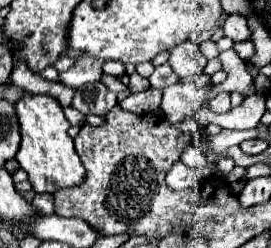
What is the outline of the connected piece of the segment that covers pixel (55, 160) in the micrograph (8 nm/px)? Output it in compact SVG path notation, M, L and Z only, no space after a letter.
M24 92L24 98L16 102L16 112L20 120L20 132L22 132L22 142L16 160L20 162L20 168L28 174L34 192L54 194L62 188L82 184L86 176L86 168L82 166L74 150L74 142L68 136L70 122L66 120L58 100L54 100L52 96Z

